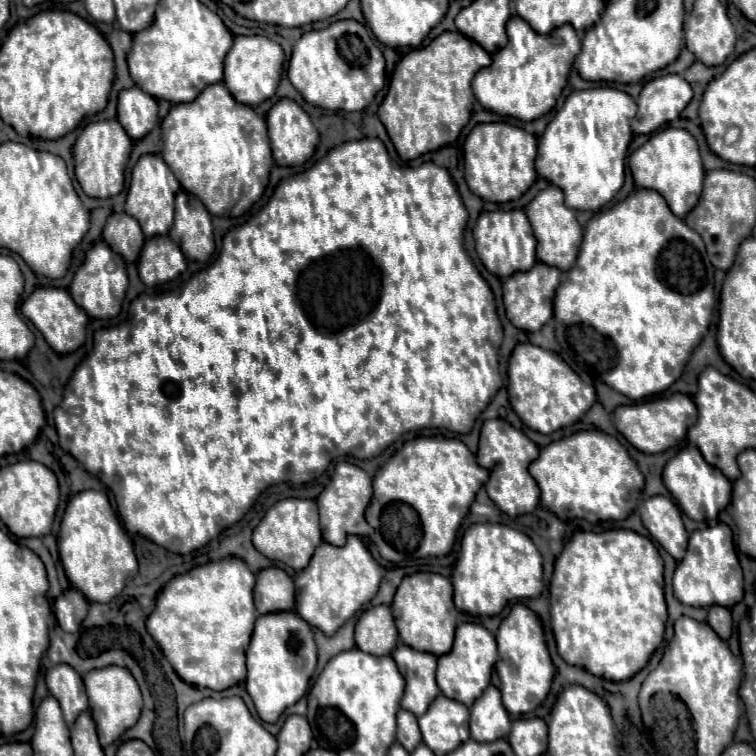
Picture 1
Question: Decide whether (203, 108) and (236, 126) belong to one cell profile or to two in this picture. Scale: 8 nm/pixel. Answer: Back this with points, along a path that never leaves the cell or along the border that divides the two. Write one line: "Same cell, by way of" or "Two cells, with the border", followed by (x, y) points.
Same cell, by way of (208, 135)

